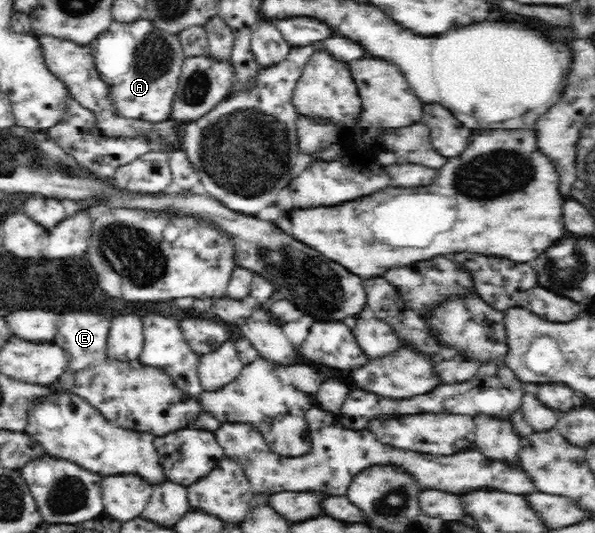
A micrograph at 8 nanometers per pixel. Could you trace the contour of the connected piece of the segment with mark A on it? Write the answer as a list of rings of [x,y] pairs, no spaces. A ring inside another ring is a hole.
[[[145,16],[131,23],[113,20],[106,31],[92,41],[92,46],[96,70],[110,85],[110,98],[114,100],[118,113],[147,121],[171,119],[186,58],[178,34],[169,34]]]

